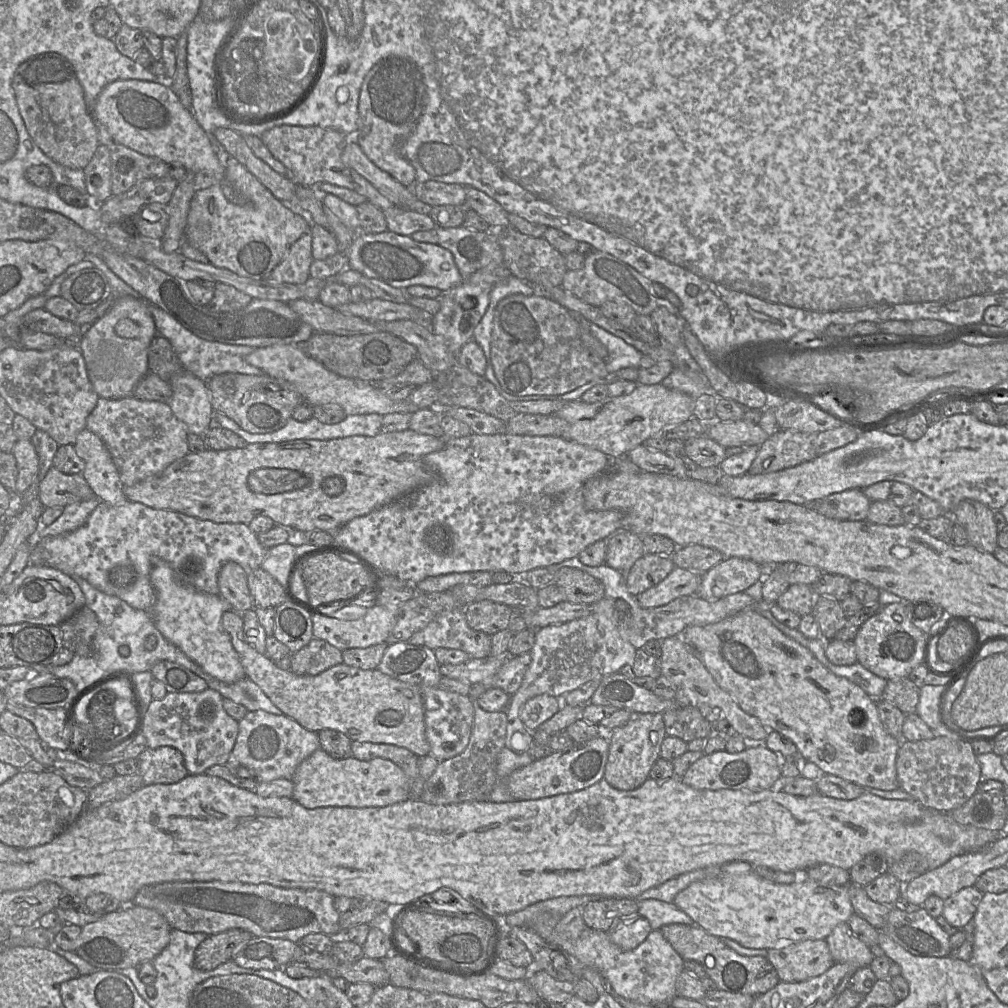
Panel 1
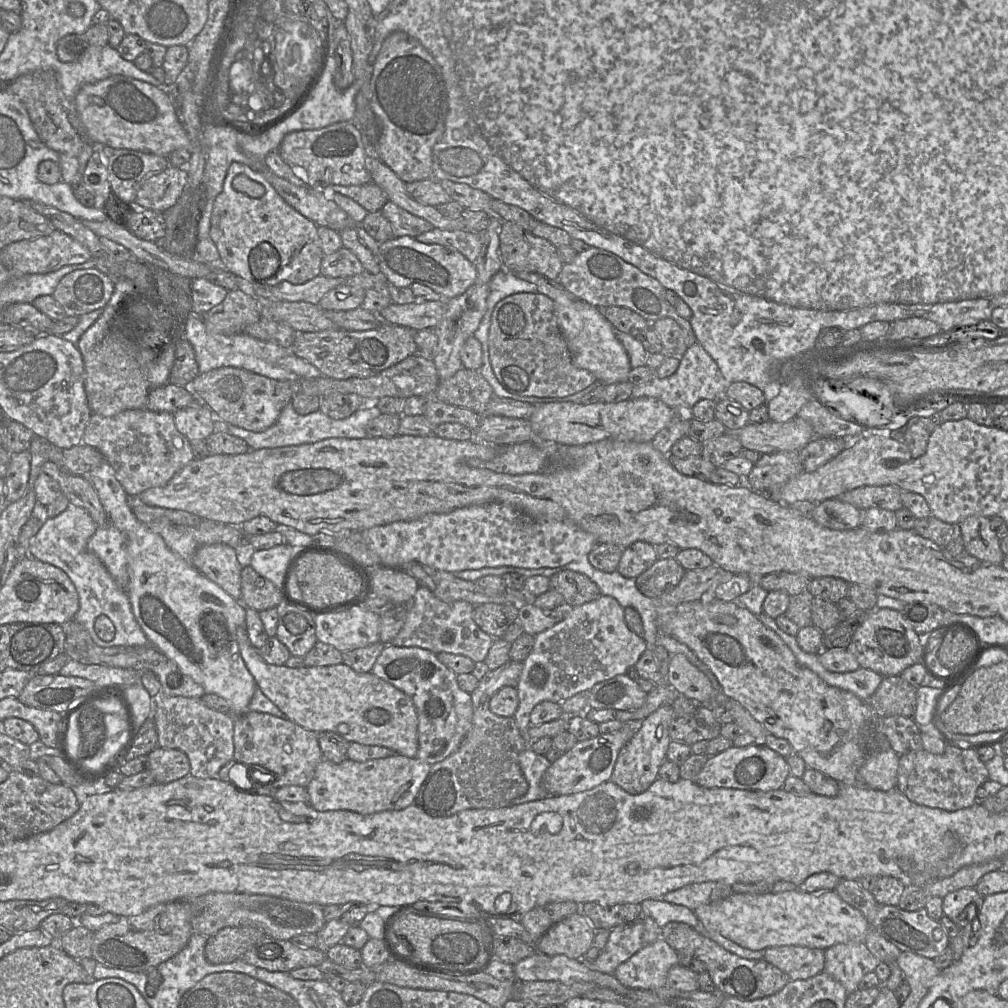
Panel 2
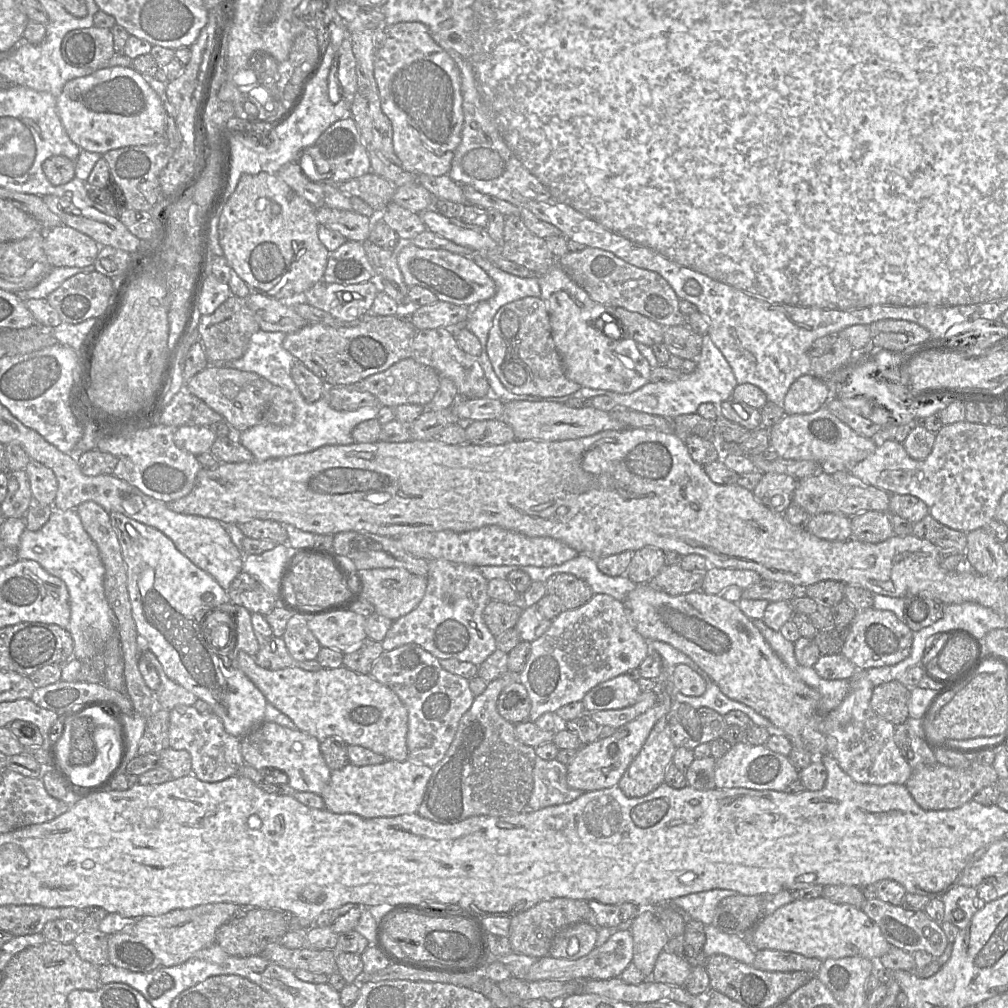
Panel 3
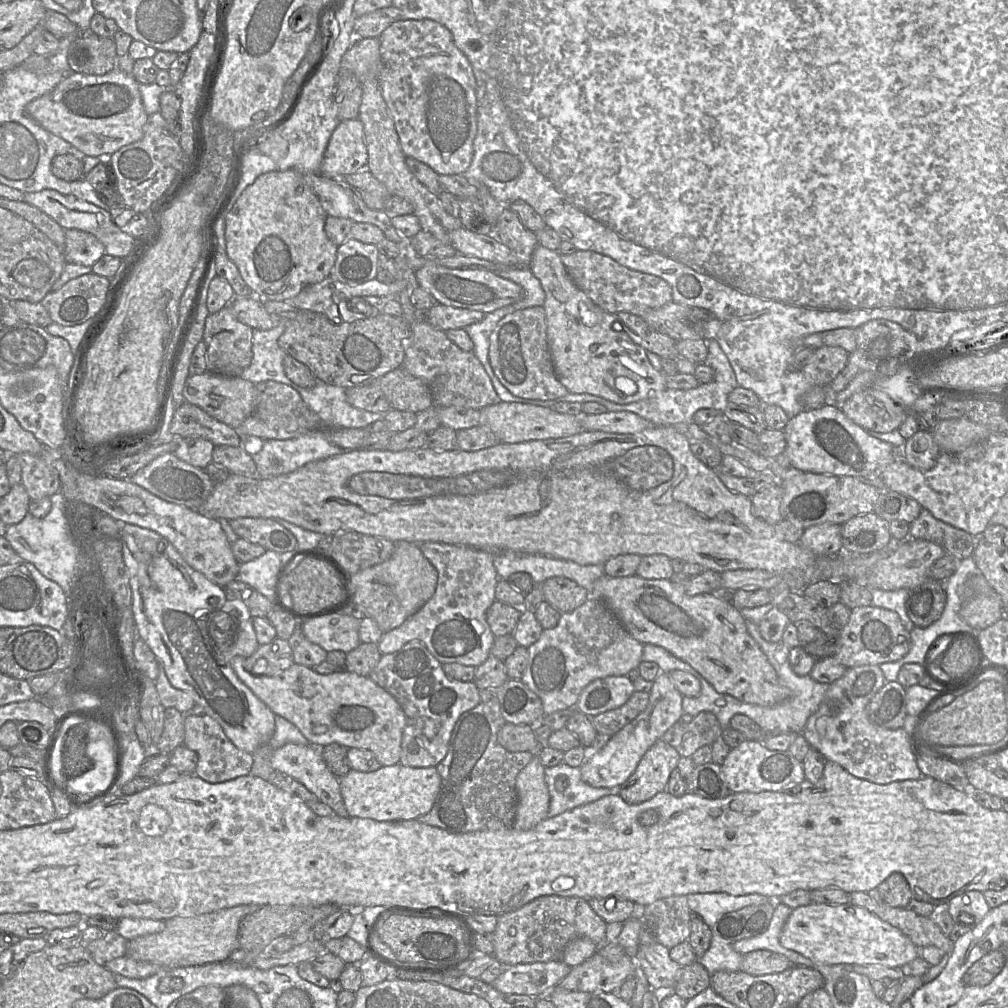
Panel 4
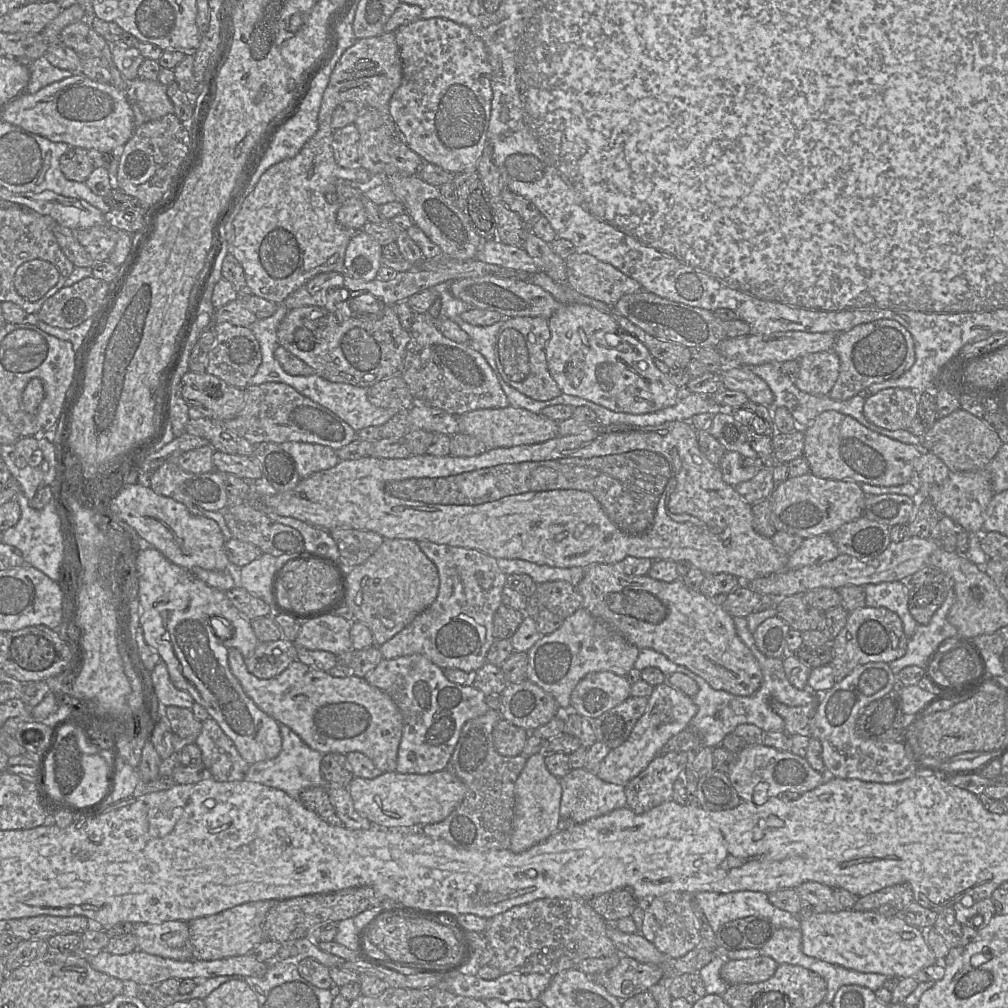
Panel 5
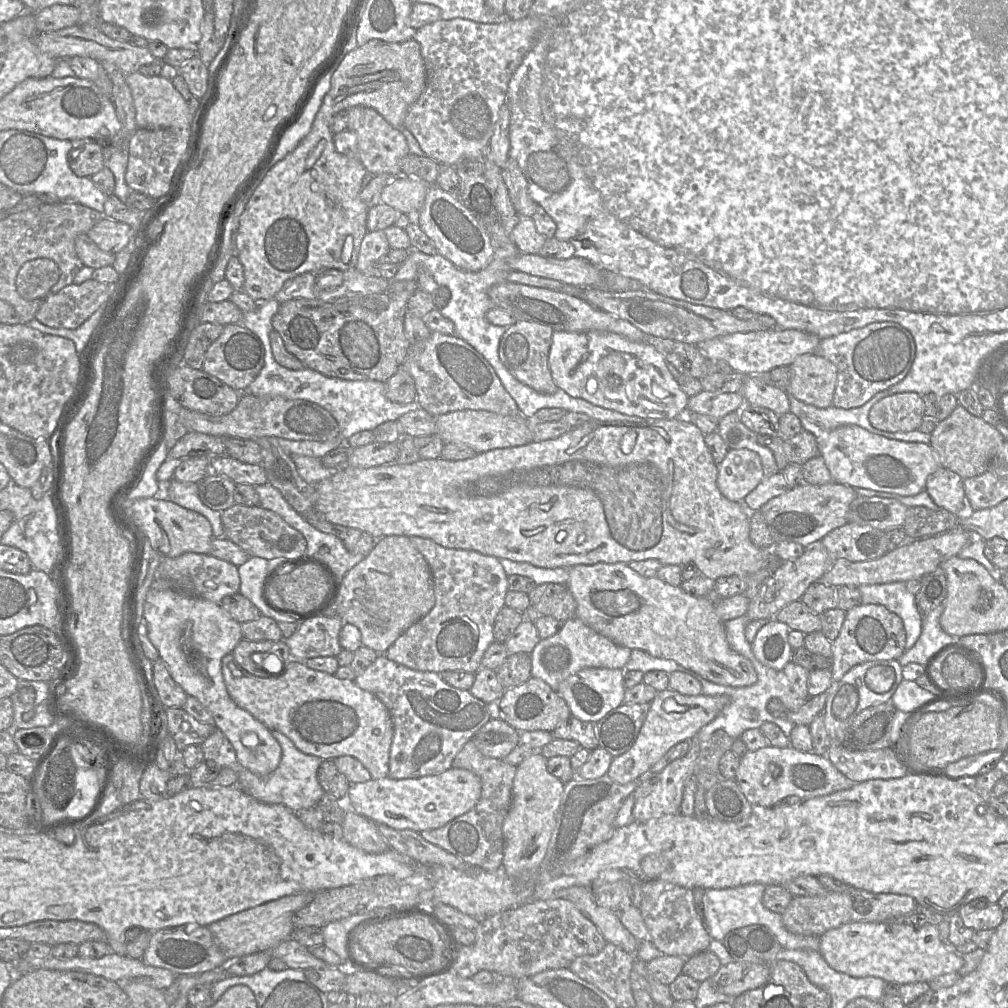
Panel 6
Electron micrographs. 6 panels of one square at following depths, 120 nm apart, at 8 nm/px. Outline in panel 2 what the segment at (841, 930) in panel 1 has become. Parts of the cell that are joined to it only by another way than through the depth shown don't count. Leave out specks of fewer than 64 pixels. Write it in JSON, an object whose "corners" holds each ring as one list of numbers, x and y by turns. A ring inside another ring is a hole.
{"corners":[[847,942,833,945,825,951,824,972,838,981,847,991,847,995,856,991,862,978,876,969,880,962,866,947,864,942]]}

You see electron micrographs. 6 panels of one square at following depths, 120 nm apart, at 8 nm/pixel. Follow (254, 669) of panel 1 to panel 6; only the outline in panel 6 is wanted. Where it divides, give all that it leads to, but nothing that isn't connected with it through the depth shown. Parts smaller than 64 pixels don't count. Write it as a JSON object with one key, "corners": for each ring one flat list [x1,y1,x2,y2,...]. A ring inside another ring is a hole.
{"corners":[[232,653,222,658,221,667,230,698,270,730,279,731,287,736,301,752,315,755,322,760,353,756,370,772,372,779,387,777,394,736,394,726,387,707,377,696,360,688,355,681,311,669,303,663,304,661,294,660,291,656,291,661,282,674,269,677,258,677,248,673,237,664]]}

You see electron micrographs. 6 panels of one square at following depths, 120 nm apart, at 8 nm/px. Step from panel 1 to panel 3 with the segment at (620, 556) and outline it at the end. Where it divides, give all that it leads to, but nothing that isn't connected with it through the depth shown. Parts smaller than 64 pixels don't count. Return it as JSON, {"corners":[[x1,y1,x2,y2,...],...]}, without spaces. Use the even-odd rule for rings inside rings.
{"corners":[[654,547,633,552,625,575,636,584,649,583,665,566,665,553]]}

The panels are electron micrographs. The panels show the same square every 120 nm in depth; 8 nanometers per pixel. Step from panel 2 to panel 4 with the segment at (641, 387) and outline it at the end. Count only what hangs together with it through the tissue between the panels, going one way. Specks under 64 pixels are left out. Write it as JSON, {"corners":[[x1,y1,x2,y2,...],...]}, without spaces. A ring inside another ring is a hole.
{"corners":[[716,339,706,340,708,356,704,362,714,369,714,379,709,383,701,383,697,387,688,390,675,390,666,388,663,391,651,395,645,400,630,404,619,404,623,411,632,412,656,426,673,426,679,423,692,423,693,415,699,409,711,409,717,413,723,413,728,404,729,393,738,386,733,368]]}

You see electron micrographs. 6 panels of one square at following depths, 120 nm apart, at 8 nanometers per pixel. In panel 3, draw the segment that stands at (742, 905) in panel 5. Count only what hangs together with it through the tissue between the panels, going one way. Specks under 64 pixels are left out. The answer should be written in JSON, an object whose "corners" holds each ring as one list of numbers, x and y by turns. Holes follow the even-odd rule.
{"corners":[[711,889,677,897,673,899,672,905,687,914,690,919,700,921,706,926,711,925,719,902,737,894,734,890]]}

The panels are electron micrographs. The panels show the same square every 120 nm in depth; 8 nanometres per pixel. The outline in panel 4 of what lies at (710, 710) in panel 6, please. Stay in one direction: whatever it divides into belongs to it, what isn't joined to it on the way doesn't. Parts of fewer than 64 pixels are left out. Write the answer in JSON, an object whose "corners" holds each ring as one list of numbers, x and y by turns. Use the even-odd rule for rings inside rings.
{"corners":[[660,672,653,681,646,709,614,734,604,747,588,756,580,766,582,780,595,788,617,790,635,771,647,750,679,721,684,713,682,697,670,675]]}

